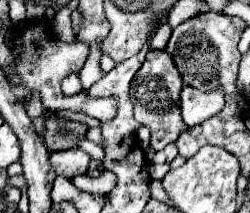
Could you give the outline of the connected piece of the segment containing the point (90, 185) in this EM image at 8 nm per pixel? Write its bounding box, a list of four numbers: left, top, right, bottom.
[73,172,115,194]

